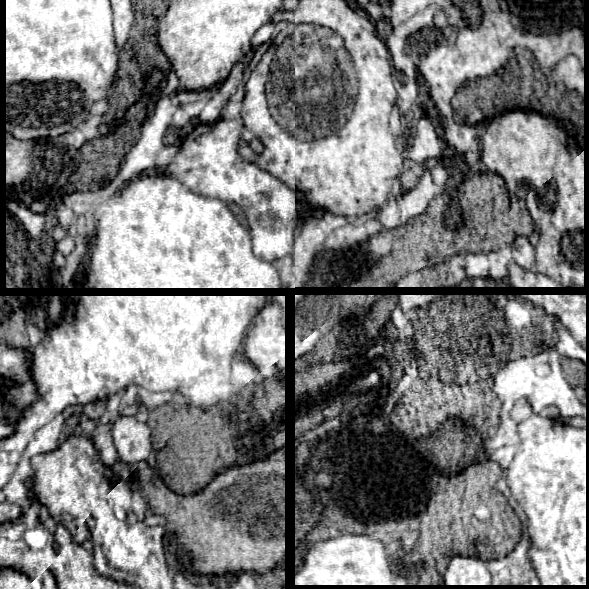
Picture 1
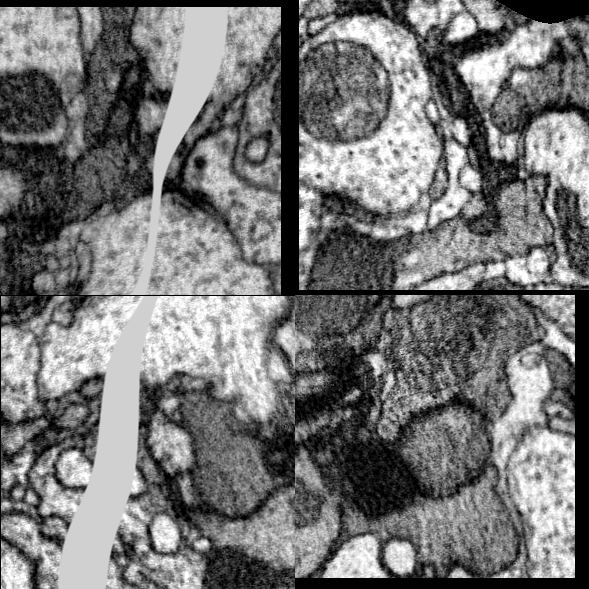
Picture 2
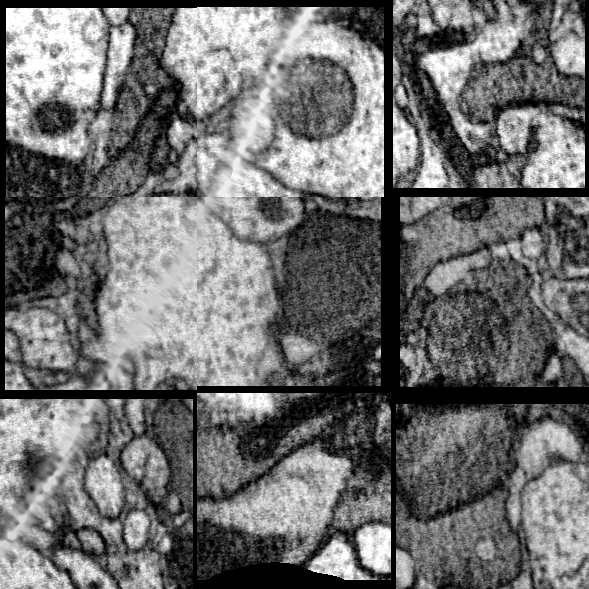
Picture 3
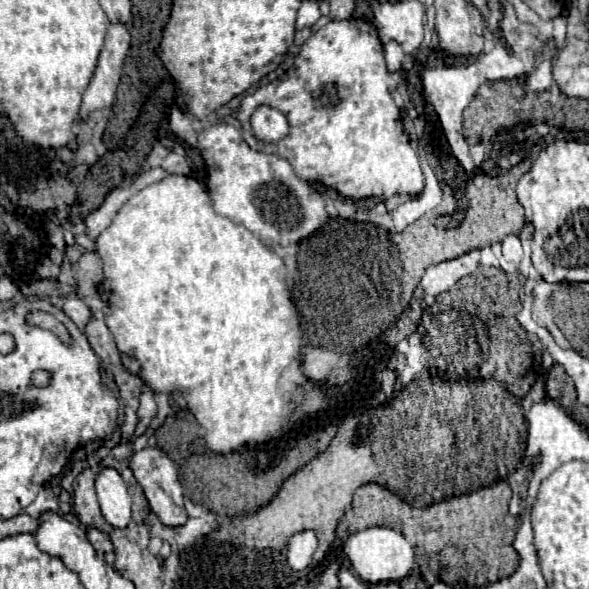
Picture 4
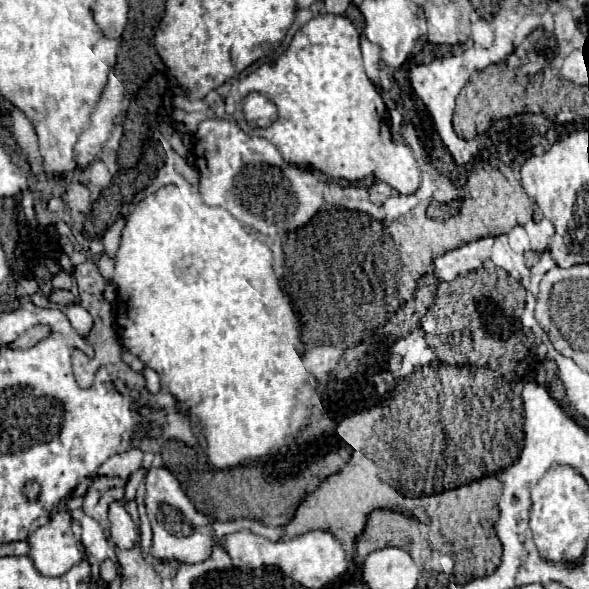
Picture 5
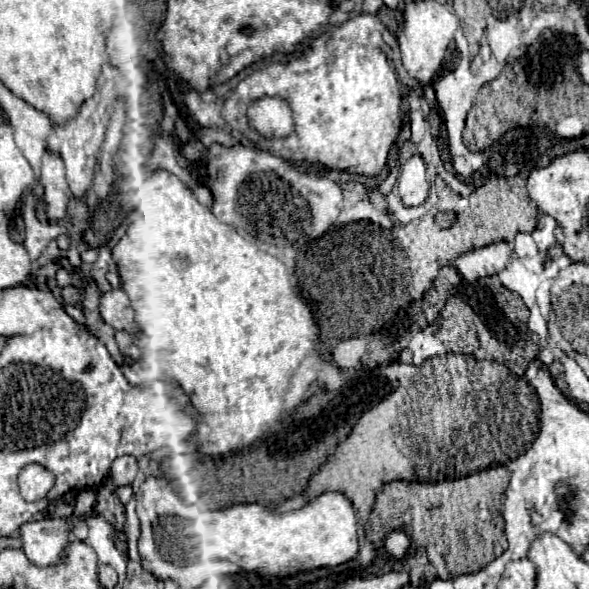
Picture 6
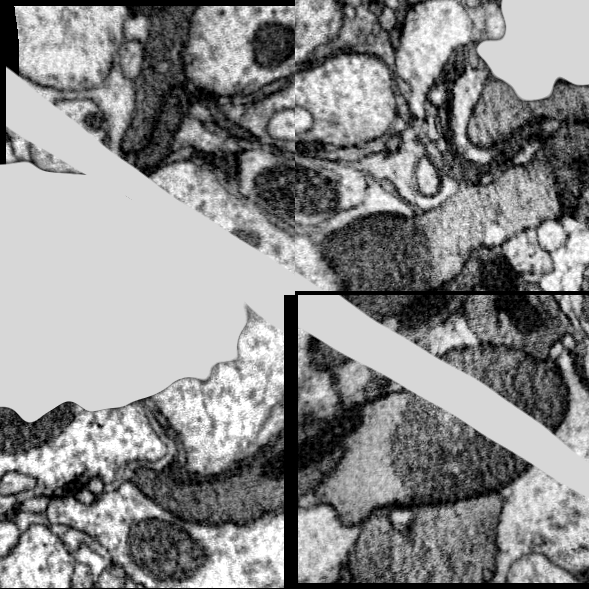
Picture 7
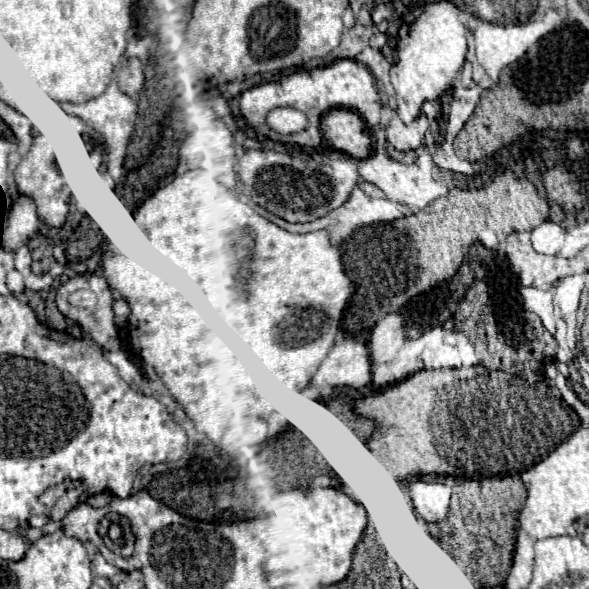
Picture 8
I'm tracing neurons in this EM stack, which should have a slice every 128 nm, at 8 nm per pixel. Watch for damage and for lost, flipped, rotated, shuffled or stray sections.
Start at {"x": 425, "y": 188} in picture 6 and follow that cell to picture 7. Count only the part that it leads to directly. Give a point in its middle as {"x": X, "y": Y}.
{"x": 432, "y": 177}

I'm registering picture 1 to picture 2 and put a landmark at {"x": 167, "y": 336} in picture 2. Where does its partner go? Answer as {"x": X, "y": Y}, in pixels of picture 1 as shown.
{"x": 140, "y": 352}

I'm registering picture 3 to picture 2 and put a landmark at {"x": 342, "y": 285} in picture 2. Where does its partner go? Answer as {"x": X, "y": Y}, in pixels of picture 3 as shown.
{"x": 325, "y": 274}

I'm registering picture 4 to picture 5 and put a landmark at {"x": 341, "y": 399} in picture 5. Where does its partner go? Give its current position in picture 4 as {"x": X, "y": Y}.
{"x": 348, "y": 403}

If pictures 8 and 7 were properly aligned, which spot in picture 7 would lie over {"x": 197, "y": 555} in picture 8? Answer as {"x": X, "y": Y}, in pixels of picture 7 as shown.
{"x": 182, "y": 555}

